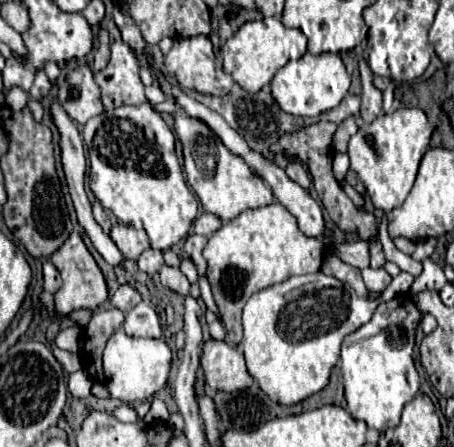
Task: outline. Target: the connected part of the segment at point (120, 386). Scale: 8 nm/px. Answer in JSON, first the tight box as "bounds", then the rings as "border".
{"bounds":[103,330,171,402],"border":[[[123,330],[115,332],[103,352],[103,370],[105,370],[105,386],[111,392],[111,398],[123,402],[143,402],[165,388],[169,372],[171,372],[171,348],[163,338],[133,338]]]}

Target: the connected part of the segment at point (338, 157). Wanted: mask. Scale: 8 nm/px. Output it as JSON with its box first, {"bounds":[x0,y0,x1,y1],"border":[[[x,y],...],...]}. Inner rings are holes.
{"bounds":[333,152,349,182],"border":[[[335,152],[333,154],[333,176],[335,176],[337,182],[343,182],[347,168],[349,168],[349,156],[341,154],[341,152]]]}

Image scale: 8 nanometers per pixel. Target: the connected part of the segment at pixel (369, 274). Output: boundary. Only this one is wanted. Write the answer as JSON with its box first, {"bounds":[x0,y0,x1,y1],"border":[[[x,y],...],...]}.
{"bounds":[361,268,391,292],"border":[[[365,268],[365,270],[361,270],[361,276],[363,276],[363,282],[369,292],[383,292],[387,288],[387,284],[391,282],[391,276],[383,268],[379,268],[379,270]]]}

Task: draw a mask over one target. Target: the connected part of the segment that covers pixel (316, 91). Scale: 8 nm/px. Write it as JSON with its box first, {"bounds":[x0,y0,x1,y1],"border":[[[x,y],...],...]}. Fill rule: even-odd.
{"bounds":[271,54,349,116],"border":[[[305,54],[299,60],[287,62],[283,68],[277,70],[277,74],[271,80],[271,92],[275,102],[293,116],[319,116],[327,110],[333,110],[343,96],[349,90],[349,74],[345,70],[345,64],[337,54]]]}

